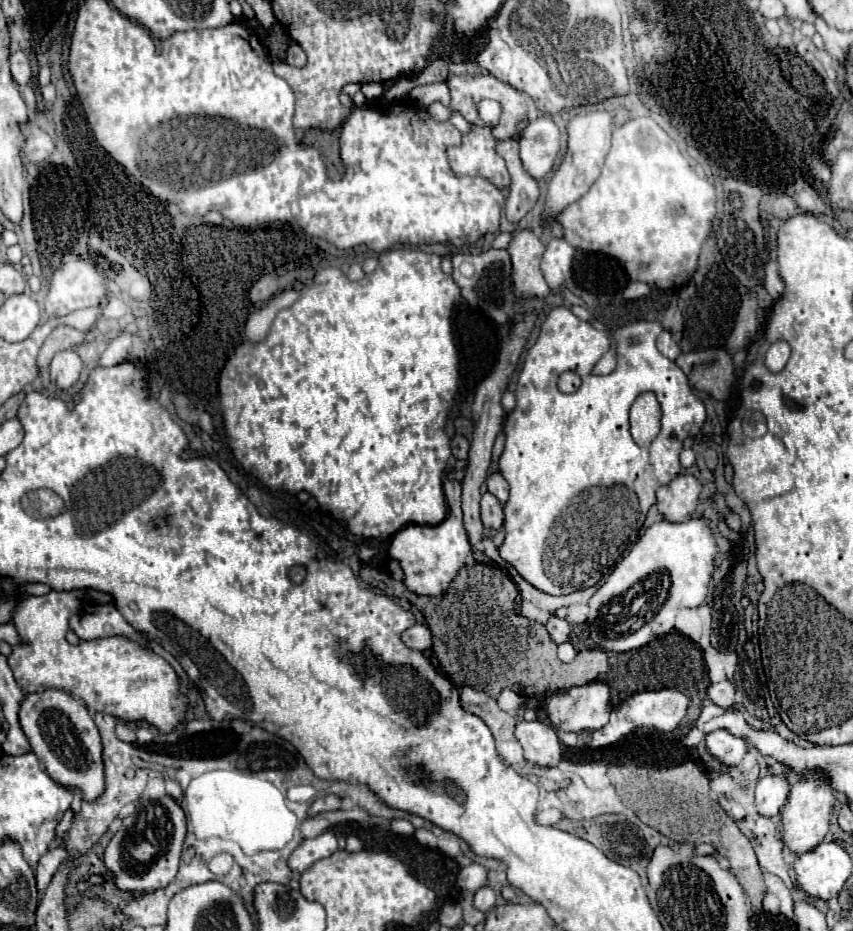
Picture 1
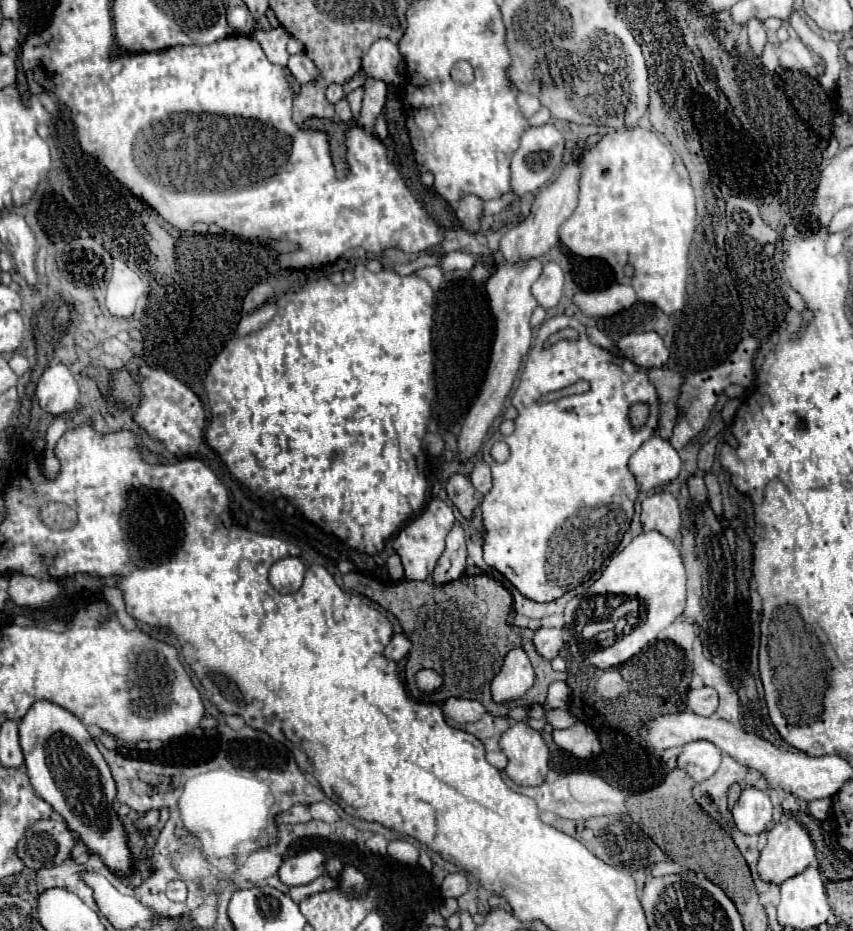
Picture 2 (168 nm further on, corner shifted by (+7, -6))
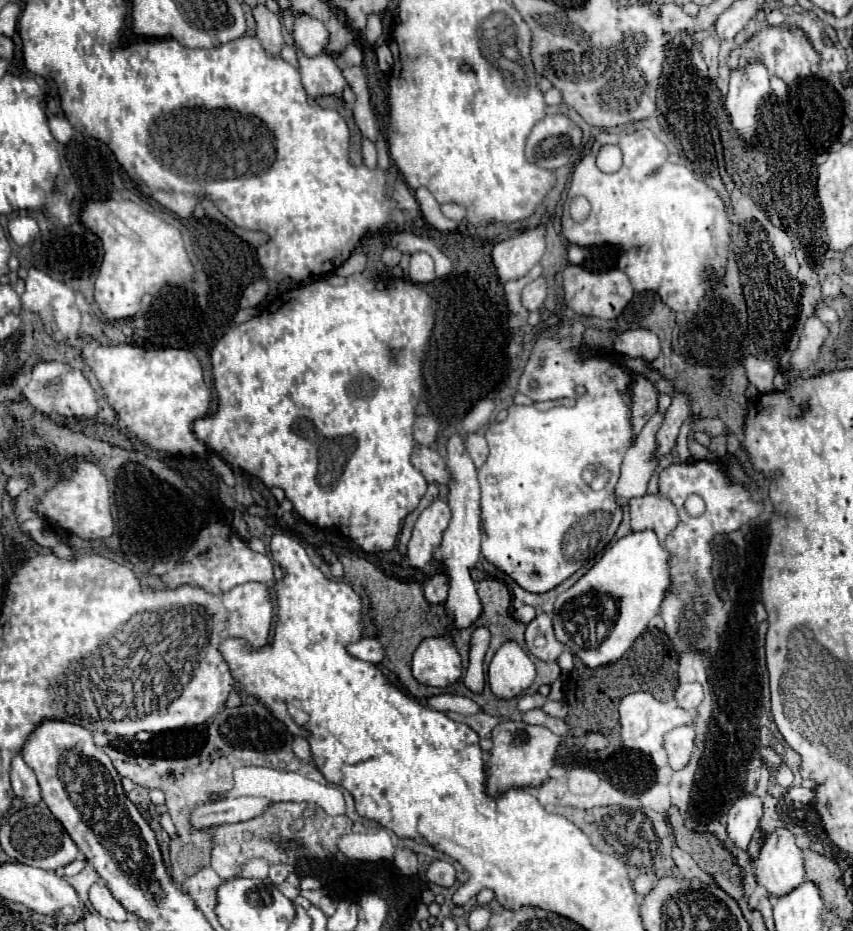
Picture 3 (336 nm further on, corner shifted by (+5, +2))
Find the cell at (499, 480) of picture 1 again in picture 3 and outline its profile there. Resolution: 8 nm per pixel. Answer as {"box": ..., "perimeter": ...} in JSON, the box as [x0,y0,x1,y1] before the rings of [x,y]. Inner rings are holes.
{"box":[461,432,487,468],"perimeter":[[[477,432],[465,434],[465,436],[461,436],[461,438],[463,438],[463,444],[465,444],[469,456],[473,458],[475,466],[477,466],[477,468],[483,466],[485,460],[487,460],[487,442],[485,442],[485,438],[483,438],[481,434],[477,434]]]}

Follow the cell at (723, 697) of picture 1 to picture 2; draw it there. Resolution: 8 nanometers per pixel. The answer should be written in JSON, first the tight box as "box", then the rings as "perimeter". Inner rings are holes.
{"box":[687,688,719,716],"perimeter":[[[697,688],[687,694],[687,704],[693,712],[701,716],[711,716],[719,706],[719,694],[715,688]]]}

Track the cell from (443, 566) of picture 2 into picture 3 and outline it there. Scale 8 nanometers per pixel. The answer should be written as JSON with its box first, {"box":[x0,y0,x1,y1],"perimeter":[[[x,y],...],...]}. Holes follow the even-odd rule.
{"box":[425,574,447,604],"perimeter":[[[435,574],[429,582],[425,582],[425,600],[429,604],[443,604],[447,600],[447,576]]]}

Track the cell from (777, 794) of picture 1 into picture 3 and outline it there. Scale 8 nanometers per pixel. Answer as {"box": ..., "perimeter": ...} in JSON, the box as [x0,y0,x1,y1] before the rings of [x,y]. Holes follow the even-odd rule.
{"box":[727,794,763,850],"perimeter":[[[745,794],[741,796],[731,808],[729,808],[729,816],[727,816],[727,834],[731,838],[731,842],[745,850],[751,842],[751,836],[755,832],[755,828],[759,826],[763,814],[763,804],[761,798],[753,796],[753,794]]]}

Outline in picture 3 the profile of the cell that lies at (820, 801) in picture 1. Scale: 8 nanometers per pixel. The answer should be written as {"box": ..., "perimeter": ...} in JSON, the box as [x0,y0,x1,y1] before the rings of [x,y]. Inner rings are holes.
{"box":[755,828,805,896],"perimeter":[[[781,828],[775,830],[763,844],[755,866],[757,884],[765,886],[769,896],[785,896],[805,882],[803,854],[795,844],[795,836]]]}

